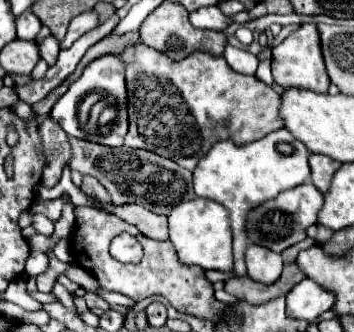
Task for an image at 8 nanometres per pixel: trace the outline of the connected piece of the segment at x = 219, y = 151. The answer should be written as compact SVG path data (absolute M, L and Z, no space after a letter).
M286 127L268 133L266 137L236 147L232 141L220 141L216 147L208 151L206 157L194 169L194 191L198 197L216 201L224 205L230 213L232 229L234 229L234 275L246 275L244 251L248 249L248 235L244 235L244 219L252 207L276 197L280 191L292 189L308 181L310 151L296 137L290 135Z

